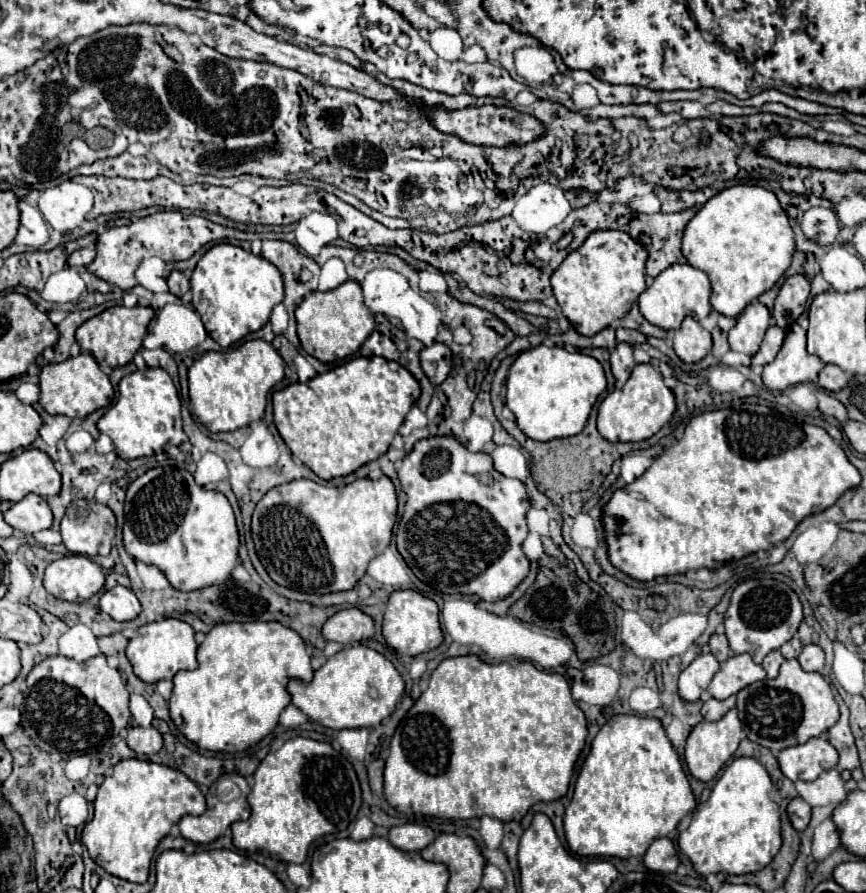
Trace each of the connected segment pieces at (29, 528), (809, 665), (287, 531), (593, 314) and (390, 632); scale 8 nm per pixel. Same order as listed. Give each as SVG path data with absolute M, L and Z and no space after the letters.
M30 493L4 513L4 521L14 529L24 531L26 535L32 535L52 525L52 511L42 497Z
M814 643L804 645L802 653L798 655L798 663L800 663L800 667L804 671L822 671L822 667L824 667L824 651Z
M388 477L378 481L356 479L344 489L324 487L310 479L296 479L268 491L252 513L252 541L266 573L282 587L302 593L336 593L352 589L366 573L372 557L380 555L390 539L396 523L396 493Z
M620 231L590 233L582 247L572 251L552 275L552 289L562 315L582 335L596 335L612 321L622 319L646 289L646 249Z
M410 589L394 591L388 597L388 603L384 609L382 635L388 647L392 647L398 657L404 657L404 655L414 657L424 651L436 649L444 641L444 635L440 631L440 621L438 621L438 605L432 599L420 595L418 591L410 591Z

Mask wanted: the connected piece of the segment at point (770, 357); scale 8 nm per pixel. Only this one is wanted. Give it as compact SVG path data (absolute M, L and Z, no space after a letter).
M772 325L772 327L766 331L766 335L764 335L764 341L762 341L762 345L760 345L760 351L752 357L752 365L754 365L754 367L762 367L762 365L774 361L776 355L778 355L778 351L782 349L784 337L786 337L786 331L780 329L780 327L776 327L776 325Z

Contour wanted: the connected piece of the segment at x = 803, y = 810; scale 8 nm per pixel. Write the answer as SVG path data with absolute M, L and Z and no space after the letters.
M794 797L790 803L788 803L788 817L790 817L790 823L796 831L804 831L810 823L810 805L804 803L800 797Z

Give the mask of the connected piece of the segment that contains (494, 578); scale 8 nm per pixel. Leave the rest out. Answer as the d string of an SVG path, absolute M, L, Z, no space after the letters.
M430 437L430 439L418 441L414 445L412 453L408 453L400 461L400 465L398 465L398 479L400 479L400 485L402 485L402 491L406 493L408 499L406 499L406 507L404 507L404 513L400 517L398 531L396 531L396 547L398 547L400 555L404 557L406 565L412 569L412 573L420 581L428 583L430 587L434 587L436 591L446 593L446 595L456 595L456 593L460 593L460 595L476 595L482 601L502 601L508 595L512 595L512 591L522 583L522 579L530 571L530 561L522 553L522 541L526 539L526 533L528 533L526 513L530 509L530 499L528 499L524 483L518 481L518 479L504 477L502 473L498 473L492 467L492 457L490 455L486 455L486 453L468 453L468 449L464 449L464 445L460 445L454 437Z

